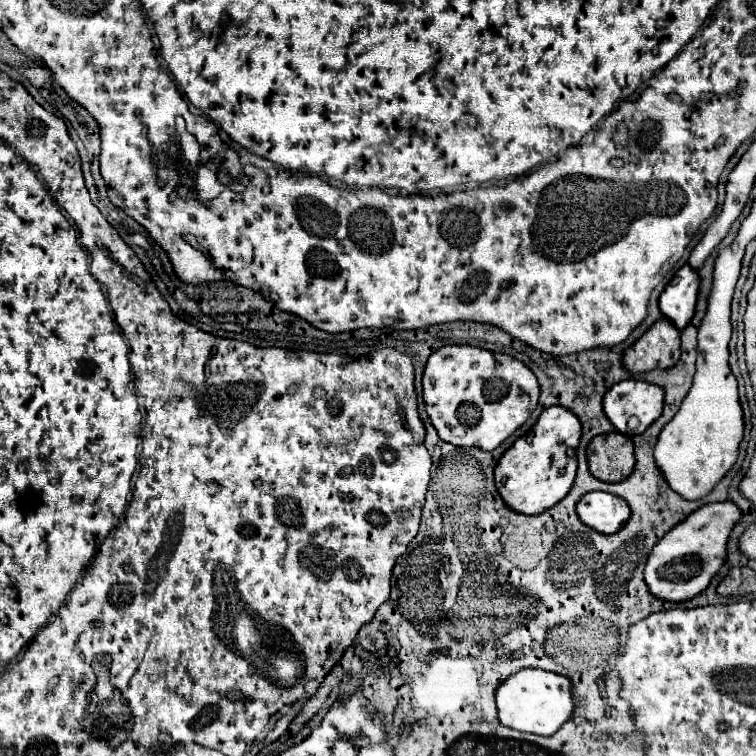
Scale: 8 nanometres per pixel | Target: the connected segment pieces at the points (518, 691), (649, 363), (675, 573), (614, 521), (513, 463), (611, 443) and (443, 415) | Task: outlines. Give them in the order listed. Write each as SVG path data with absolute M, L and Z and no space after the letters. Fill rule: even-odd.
M523 668L503 680L503 684L495 690L495 702L497 718L503 726L529 734L551 736L563 726L563 722L569 720L573 712L571 680L547 670Z
M659 318L633 346L623 354L623 366L631 374L643 374L655 368L671 368L679 360L679 330L667 318Z
M715 502L705 504L695 510L687 520L679 522L655 548L647 558L643 578L647 580L647 588L655 598L669 602L683 602L707 588L711 578L725 562L725 546L733 524L739 520L741 510L733 502Z
M589 492L575 506L579 520L599 534L613 534L629 520L629 506L609 492Z
M561 406L543 410L535 426L527 432L527 440L518 439L498 460L495 486L507 508L519 514L541 514L561 502L573 486L577 472L575 450L581 438L579 418Z
M611 432L595 436L587 446L589 472L603 482L625 480L635 466L633 444L625 434Z
M443 346L433 352L423 372L423 400L439 438L453 446L495 450L537 406L535 374L507 354L493 354L475 346Z

